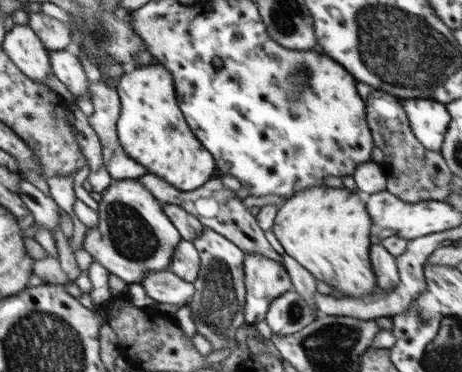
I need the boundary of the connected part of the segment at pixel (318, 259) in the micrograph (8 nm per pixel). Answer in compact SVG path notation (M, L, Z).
M323 185L302 189L294 197L286 199L283 206L278 206L272 229L286 254L297 260L317 281L325 282L350 297L359 298L370 295L377 285L377 276L368 256L372 224L366 204L360 200L358 194L353 194L346 188Z

